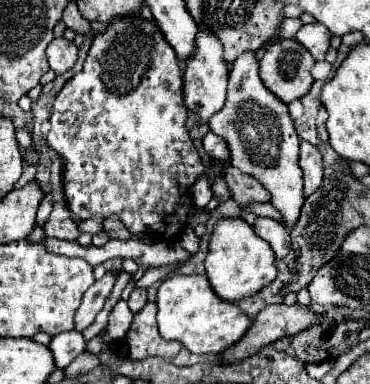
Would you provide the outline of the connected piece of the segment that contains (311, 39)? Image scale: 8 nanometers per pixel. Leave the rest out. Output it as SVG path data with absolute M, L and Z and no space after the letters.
M305 24L301 26L301 30L295 34L295 40L301 42L311 54L315 60L325 60L325 54L329 50L329 40L331 40L331 34L325 26L321 24Z

